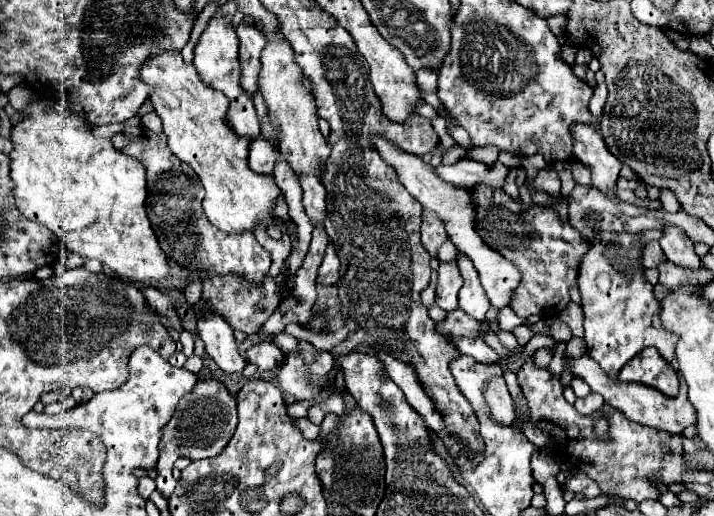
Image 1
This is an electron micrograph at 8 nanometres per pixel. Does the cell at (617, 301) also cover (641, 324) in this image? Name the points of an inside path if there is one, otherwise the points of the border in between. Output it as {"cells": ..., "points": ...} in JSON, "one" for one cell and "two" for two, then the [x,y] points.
{"cells":"one","points":[[623,330]]}

